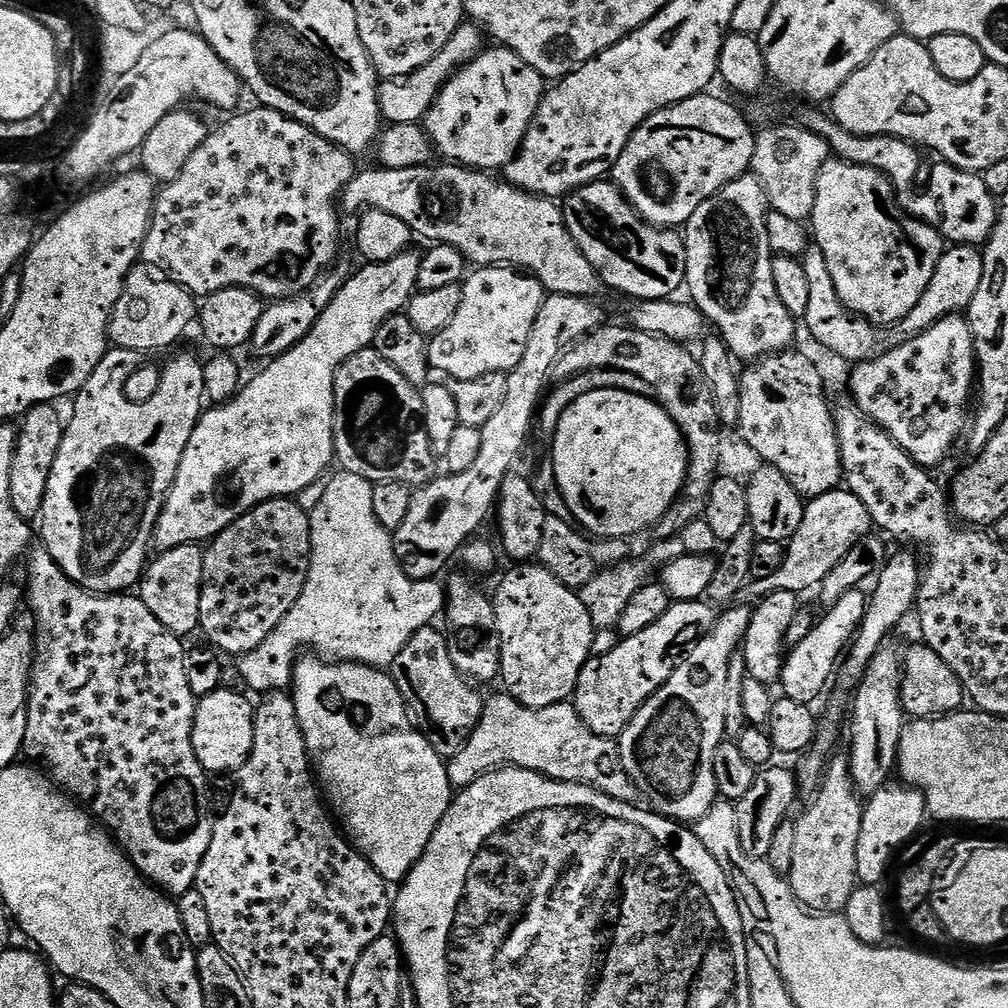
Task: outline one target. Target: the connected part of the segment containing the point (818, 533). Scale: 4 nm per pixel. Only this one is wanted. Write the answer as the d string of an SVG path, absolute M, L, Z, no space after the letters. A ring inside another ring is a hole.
M837 490L830 494L822 494L818 498L808 500L805 505L802 525L786 544L783 567L768 578L751 579L742 586L742 591L735 601L743 607L753 607L769 596L770 593L788 592L804 594L806 590L819 589L820 584L854 550L854 546L863 536L873 531L874 525L866 506L858 502L853 492Z

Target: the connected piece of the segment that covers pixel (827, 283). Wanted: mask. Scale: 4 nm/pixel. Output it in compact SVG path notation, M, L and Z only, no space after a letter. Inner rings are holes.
M809 246L802 257L804 269L806 270L806 279L810 281L810 303L806 306L806 314L802 318L802 324L808 327L808 332L825 348L828 352L833 352L836 356L841 356L844 360L849 360L849 365L855 366L861 364L863 360L873 360L888 351L889 348L896 348L902 342L922 334L930 326L934 326L943 316L954 316L963 313L968 304L978 294L978 282L982 282L982 270L984 269L984 257L981 249L976 246L952 246L940 257L938 266L934 270L934 278L930 278L930 286L922 294L918 306L906 314L904 320L899 320L897 324L891 325L887 329L888 336L880 336L881 329L872 321L864 319L862 316L855 315L845 308L844 304L838 298L838 290L834 290L834 278L830 278L830 266L826 266L826 258L822 250L815 246Z

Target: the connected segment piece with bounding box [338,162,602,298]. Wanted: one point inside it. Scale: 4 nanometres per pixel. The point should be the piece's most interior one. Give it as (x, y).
(492, 223)

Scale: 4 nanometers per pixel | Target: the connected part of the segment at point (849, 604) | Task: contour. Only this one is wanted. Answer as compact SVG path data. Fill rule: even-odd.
M855 588L842 594L839 602L833 608L827 609L821 620L819 617L818 622L813 623L810 635L787 653L778 681L779 687L784 687L783 695L787 699L812 706L820 695L825 695L824 687L833 683L838 661L846 645L855 637L858 618L864 616L868 609L868 596L862 593L860 588Z

